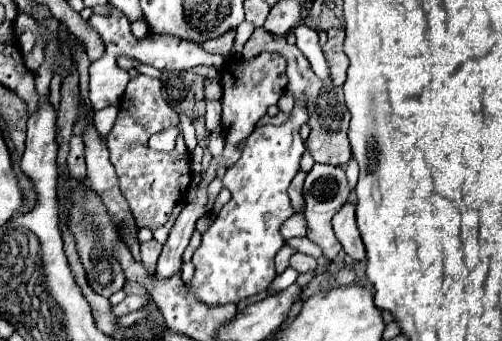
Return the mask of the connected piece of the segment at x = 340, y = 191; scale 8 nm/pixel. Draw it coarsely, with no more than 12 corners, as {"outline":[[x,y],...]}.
{"outline":[[315,163],[305,179],[307,237],[333,261],[331,219],[347,203],[345,171]]}

